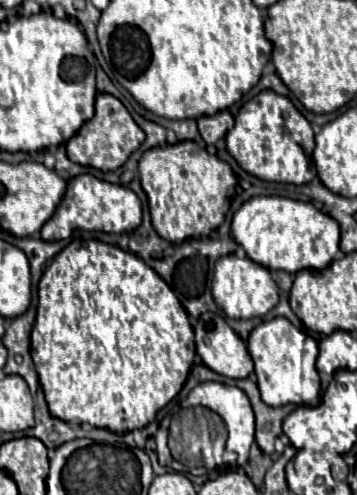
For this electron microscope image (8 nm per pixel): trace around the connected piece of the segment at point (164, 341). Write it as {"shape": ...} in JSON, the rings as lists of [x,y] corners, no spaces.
{"shape":[[[74,240],[42,274],[38,298],[30,354],[54,418],[124,434],[150,424],[182,390],[197,354],[194,326],[166,282],[136,254],[98,240]]]}

